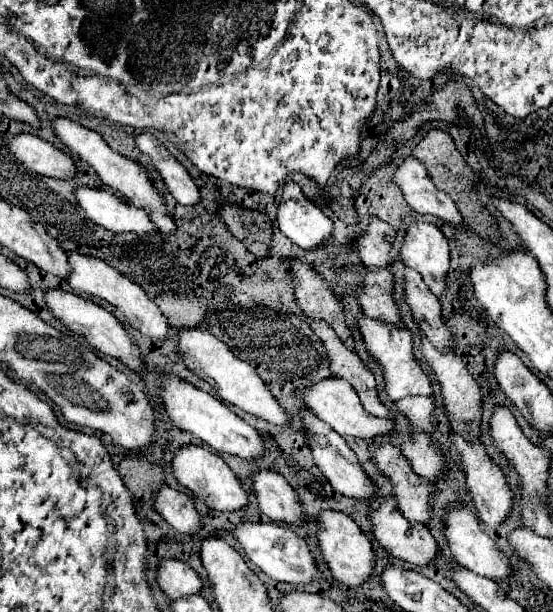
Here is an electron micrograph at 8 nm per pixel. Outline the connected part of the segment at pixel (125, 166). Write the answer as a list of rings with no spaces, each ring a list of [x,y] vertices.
[[[55,118],[53,124],[55,124],[55,126],[53,126],[55,136],[69,148],[71,154],[79,156],[83,162],[87,162],[89,166],[93,166],[93,170],[97,172],[97,176],[99,176],[107,186],[111,186],[113,190],[121,192],[121,194],[123,194],[129,202],[133,202],[137,208],[145,210],[145,212],[153,218],[153,224],[155,224],[159,230],[163,230],[163,232],[175,230],[175,224],[173,224],[171,216],[167,214],[167,208],[165,208],[165,204],[163,204],[163,200],[161,200],[161,194],[153,188],[153,184],[151,184],[151,180],[149,180],[145,168],[141,168],[135,160],[129,160],[129,158],[125,158],[125,156],[113,152],[113,150],[107,146],[107,142],[103,140],[101,134],[97,134],[97,132],[93,132],[93,130],[87,130],[87,128],[83,128],[81,124],[77,124],[77,122],[69,120],[69,118]]]

